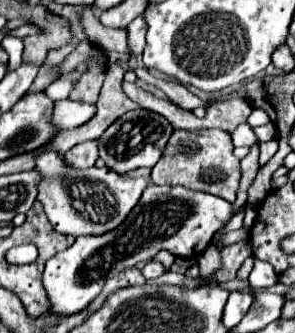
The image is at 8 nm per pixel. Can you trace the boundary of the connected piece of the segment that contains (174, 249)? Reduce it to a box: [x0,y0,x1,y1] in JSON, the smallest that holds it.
[42,185,232,317]

